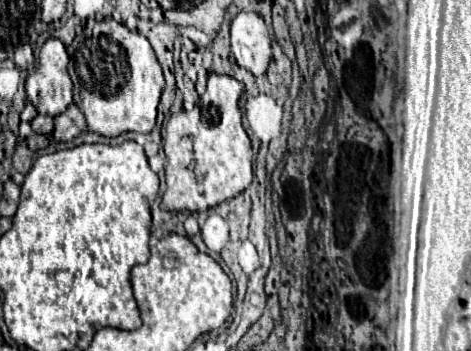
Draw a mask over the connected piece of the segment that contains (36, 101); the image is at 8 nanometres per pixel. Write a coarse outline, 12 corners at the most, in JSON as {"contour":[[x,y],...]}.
{"contour":[[62,41],[42,45],[26,95],[56,117],[72,103],[70,59]]}

